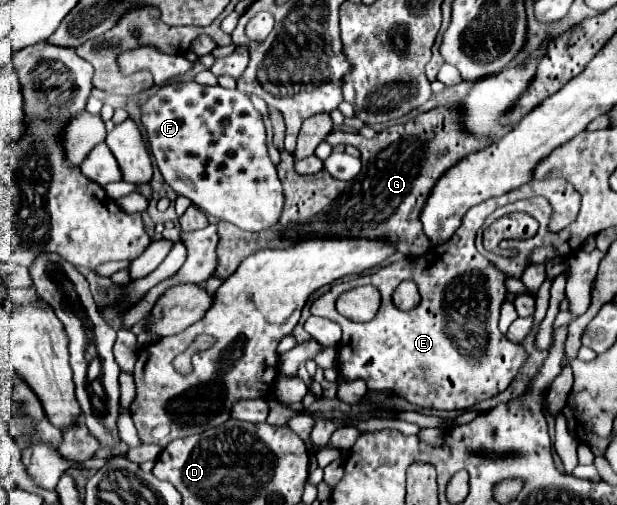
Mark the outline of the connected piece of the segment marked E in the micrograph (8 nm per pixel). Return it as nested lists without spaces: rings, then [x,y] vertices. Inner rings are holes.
[[[562,177],[532,181],[496,199],[488,199],[480,205],[470,207],[462,217],[462,225],[456,229],[456,233],[446,243],[432,247],[426,255],[420,255],[416,259],[404,257],[380,267],[376,273],[358,277],[354,281],[336,283],[326,293],[316,297],[310,305],[312,315],[328,317],[342,327],[342,339],[338,343],[336,383],[362,379],[366,381],[370,391],[390,391],[392,395],[416,407],[442,411],[468,409],[478,401],[502,393],[512,383],[520,367],[526,363],[528,353],[522,345],[508,341],[508,337],[498,331],[500,307],[508,295],[508,277],[502,269],[498,269],[484,255],[478,253],[474,239],[484,219],[496,207],[535,196],[546,197],[552,205],[556,205],[549,225],[551,231],[558,232],[575,221],[580,209],[580,195],[572,187],[572,183],[564,181]],[[472,273],[476,273],[478,277],[470,283],[468,275]],[[406,279],[412,279],[418,285],[422,297],[412,311],[400,311],[392,303],[394,289]],[[358,285],[376,285],[382,297],[378,315],[364,325],[340,317],[340,313],[336,311],[336,299],[344,291],[350,291]]]

